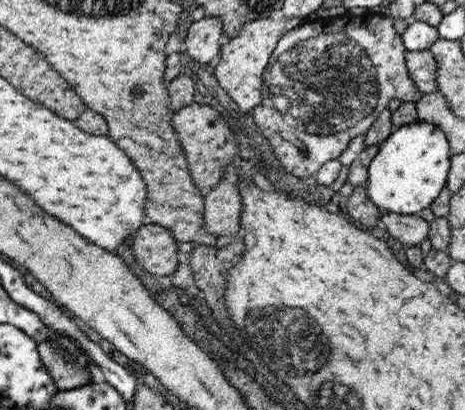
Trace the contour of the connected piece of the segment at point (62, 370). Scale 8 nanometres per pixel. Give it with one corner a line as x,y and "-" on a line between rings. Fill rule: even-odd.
42,340
35,346
42,365
54,380
57,391
84,385
89,377
92,380
90,372
77,368
60,350
53,348
48,340

